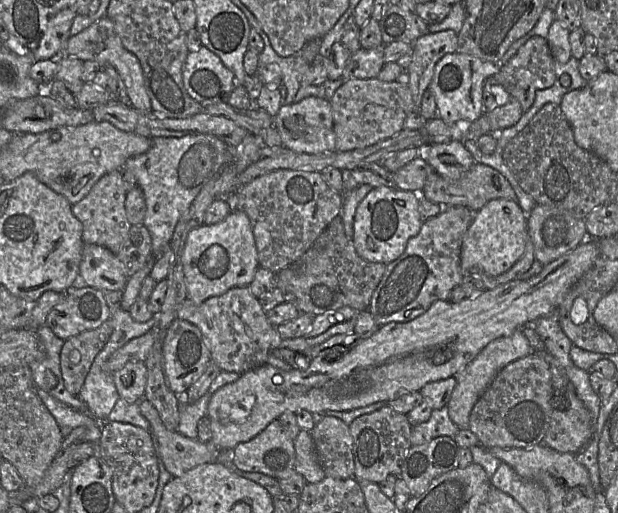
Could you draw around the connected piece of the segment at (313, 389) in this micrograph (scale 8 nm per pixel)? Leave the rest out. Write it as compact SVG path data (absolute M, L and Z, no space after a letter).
M588 236L576 248L570 250L558 259L543 266L542 271L536 276L533 276L526 280L516 279L510 281L508 283L499 285L494 289L484 290L482 293L474 297L466 297L458 303L451 303L448 300L436 301L429 307L428 310L410 321L391 322L386 325L380 326L379 330L375 332L370 338L364 340L358 339L351 349L347 349L346 351L340 353L342 354L342 356L340 358L335 358L335 360L328 360L328 357L315 357L311 360L310 365L306 370L292 368L289 371L285 371L265 363L259 367L256 367L241 374L237 381L222 386L220 389L212 394L209 400L207 406L207 416L211 422L212 437L211 440L206 442L206 444L209 450L212 451L212 458L216 460L221 451L231 451L239 443L251 440L261 431L263 431L273 420L278 420L279 416L286 411L291 411L295 413L300 410L307 410L311 413L315 413L327 410L347 411L357 409L361 407L366 407L375 402L393 400L398 395L404 392L420 392L420 390L430 382L434 382L440 379L446 379L451 376L456 376L456 374L463 368L465 368L467 364L470 363L491 341L500 337L510 336L515 330L523 328L528 322L537 321L539 318L550 314L555 309L558 310L559 306L564 301L573 285L593 266L600 255L601 253L597 244L597 239Z

